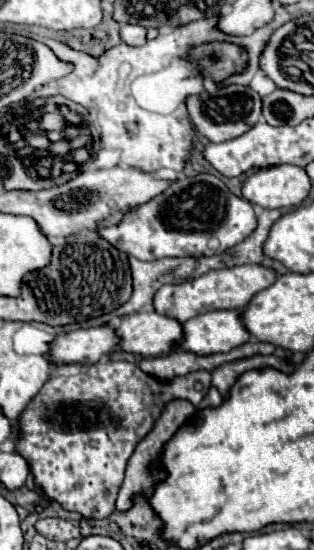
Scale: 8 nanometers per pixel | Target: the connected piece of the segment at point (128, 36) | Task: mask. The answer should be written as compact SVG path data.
M123 24L121 26L121 30L119 30L119 36L121 36L121 40L125 42L125 44L129 44L129 46L141 46L141 44L145 44L145 28L141 28L141 26L135 26L135 24Z

